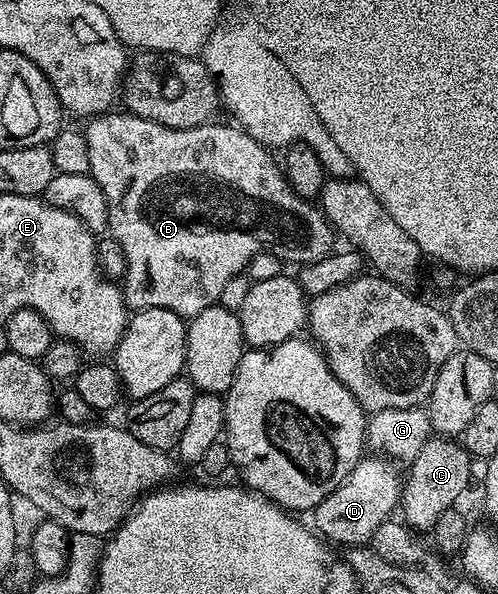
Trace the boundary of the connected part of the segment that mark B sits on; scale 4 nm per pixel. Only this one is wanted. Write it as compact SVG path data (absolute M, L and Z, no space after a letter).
M128 112L117 113L88 119L83 133L91 156L89 173L103 188L107 200L108 233L127 256L123 293L130 307L167 308L180 318L194 318L203 308L220 303L223 284L242 273L260 250L275 245L277 238L292 230L297 230L298 263L318 262L334 253L335 230L329 219L290 186L278 159L276 162L269 155L268 145L246 134L240 125L206 124L173 130Z

